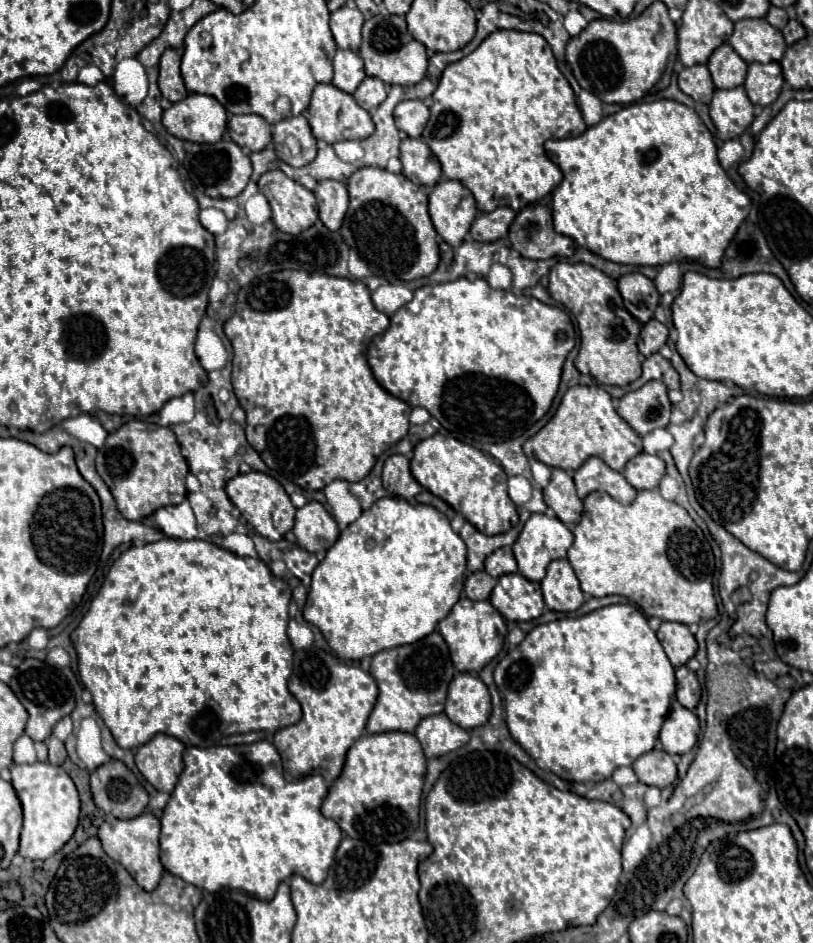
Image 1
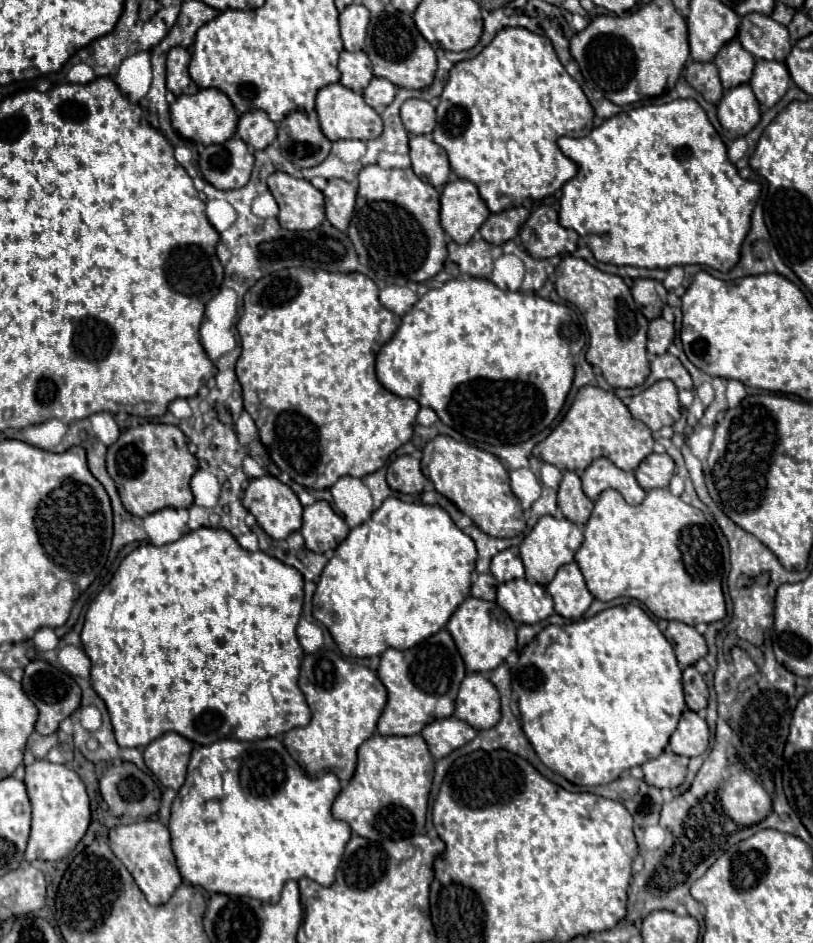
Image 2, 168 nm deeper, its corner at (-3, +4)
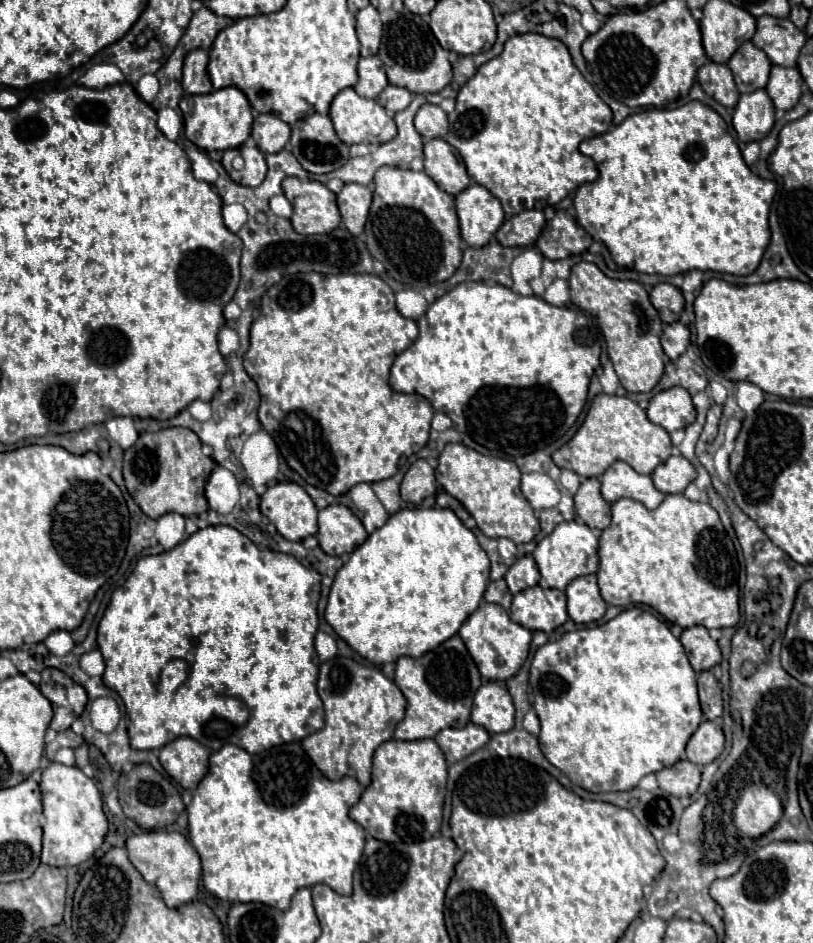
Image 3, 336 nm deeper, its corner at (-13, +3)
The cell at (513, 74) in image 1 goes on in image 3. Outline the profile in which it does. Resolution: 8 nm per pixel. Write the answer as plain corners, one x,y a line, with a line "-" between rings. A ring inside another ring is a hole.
517,34
517,36
513,36
513,38
509,38
509,40
505,42
505,48
503,48
503,52
501,52
497,58
485,62
485,64
475,72
475,76
459,90
455,112
449,116
449,134
445,136
445,140
447,140
453,148
457,148
457,152
461,154
463,162
465,162
465,166
467,166
469,176
471,176
477,184
489,188
489,192
493,192
493,194
501,200
505,214
507,214
507,216
513,216
513,214
517,214
517,212
521,212
521,210
527,210
527,208
541,208
543,204
553,206
553,204
561,202
569,192
575,192
581,184
597,180
599,170
597,170
595,162
593,162
589,156
585,156
585,154
579,152
579,144
581,144
583,140
587,140
587,138
593,138
593,136
599,136
599,134
607,132
607,128
609,128
609,126
607,126
607,120
609,120
609,124
611,124
611,120
613,120
611,108
607,108
607,104
597,96
597,92
593,90
593,86
591,86
591,84
581,76
581,72
575,68
573,60
571,60
571,54
569,54
569,50
565,48
565,44
561,44
559,40
549,40
547,36
541,36
541,34

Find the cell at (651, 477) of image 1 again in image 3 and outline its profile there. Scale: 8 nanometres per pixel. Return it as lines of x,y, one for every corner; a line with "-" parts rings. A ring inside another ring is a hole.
669,456
651,474
653,484
663,494
681,494
693,480
697,472
693,464
683,456

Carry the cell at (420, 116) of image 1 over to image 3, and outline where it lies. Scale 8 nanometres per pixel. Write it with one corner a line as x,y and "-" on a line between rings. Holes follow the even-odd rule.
423,104
415,116
415,128
425,140
443,138
449,130
447,114
435,104

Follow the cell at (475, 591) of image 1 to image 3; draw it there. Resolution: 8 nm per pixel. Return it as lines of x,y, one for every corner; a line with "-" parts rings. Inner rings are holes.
495,580
495,582
489,582
487,592
485,592
485,600
487,602
493,602
493,604
499,604
505,610
509,610
511,600
513,600
513,594
509,592
505,580

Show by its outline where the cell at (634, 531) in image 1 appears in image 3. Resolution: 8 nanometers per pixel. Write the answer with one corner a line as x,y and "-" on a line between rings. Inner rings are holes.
669,494
659,508
647,510
641,502
621,498
611,504
611,524
599,538
599,590
607,604
647,604
665,620
681,628
705,626
731,628
739,622
739,562
733,542
727,538
719,514
711,504
691,502
683,494

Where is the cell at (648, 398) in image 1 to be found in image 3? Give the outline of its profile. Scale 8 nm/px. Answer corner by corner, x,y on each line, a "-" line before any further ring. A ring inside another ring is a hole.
669,388
651,398
647,416
653,424
663,426
667,432
675,432
693,424
697,412
685,388

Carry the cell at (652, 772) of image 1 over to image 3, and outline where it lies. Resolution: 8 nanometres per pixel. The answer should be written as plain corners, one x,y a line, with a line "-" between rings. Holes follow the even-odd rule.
681,760
673,768
665,768
657,772
657,782
659,788
681,798
681,796
691,796
701,782
701,766

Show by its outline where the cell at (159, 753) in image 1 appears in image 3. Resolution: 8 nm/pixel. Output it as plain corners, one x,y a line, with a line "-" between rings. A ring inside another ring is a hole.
181,736
161,748
159,760
165,772
187,790
195,790
209,772
211,750
189,736

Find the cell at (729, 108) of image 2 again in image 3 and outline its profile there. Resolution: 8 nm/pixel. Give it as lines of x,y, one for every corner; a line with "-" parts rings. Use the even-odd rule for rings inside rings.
765,90
741,94
733,112
733,128
743,142
763,140
775,124
775,106

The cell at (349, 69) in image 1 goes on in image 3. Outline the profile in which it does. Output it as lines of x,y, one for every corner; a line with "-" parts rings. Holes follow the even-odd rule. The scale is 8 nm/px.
379,56
361,58
357,72
359,72
359,82
355,86
355,92
363,98
377,98
389,84
385,76
385,66
379,60

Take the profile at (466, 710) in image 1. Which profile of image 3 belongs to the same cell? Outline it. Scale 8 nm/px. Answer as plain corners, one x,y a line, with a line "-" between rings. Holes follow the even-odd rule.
483,682
473,700
471,722
491,734
499,734
513,728
513,718
515,708
507,688
499,682

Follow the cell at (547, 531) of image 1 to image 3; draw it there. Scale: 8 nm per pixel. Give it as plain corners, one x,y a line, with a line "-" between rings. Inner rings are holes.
563,522
559,524
549,536
545,536
535,552
533,558
537,562
537,568
541,575
539,585
542,588
556,588
557,590
565,590
567,584
579,576
587,576
587,574
597,574
599,570
599,540
597,534
585,526
583,522

